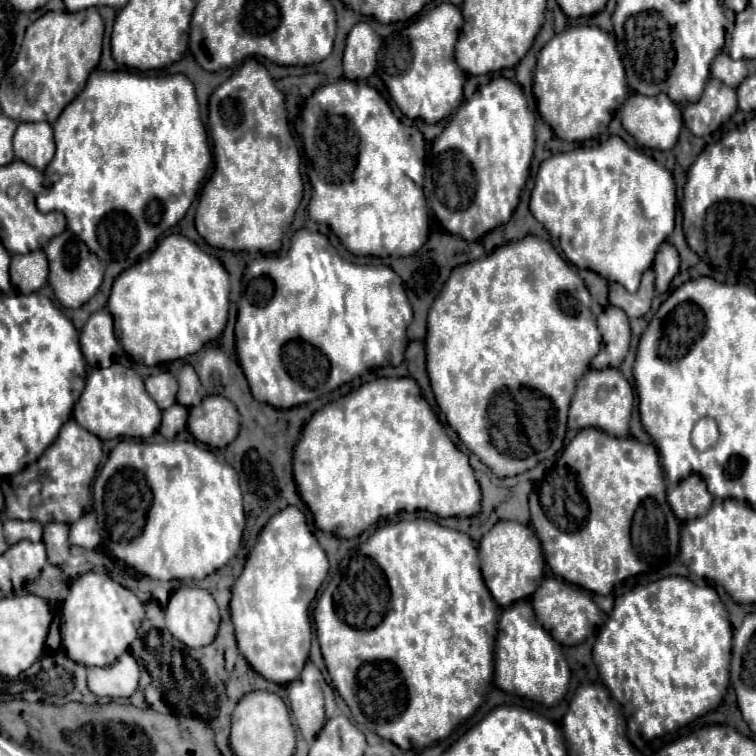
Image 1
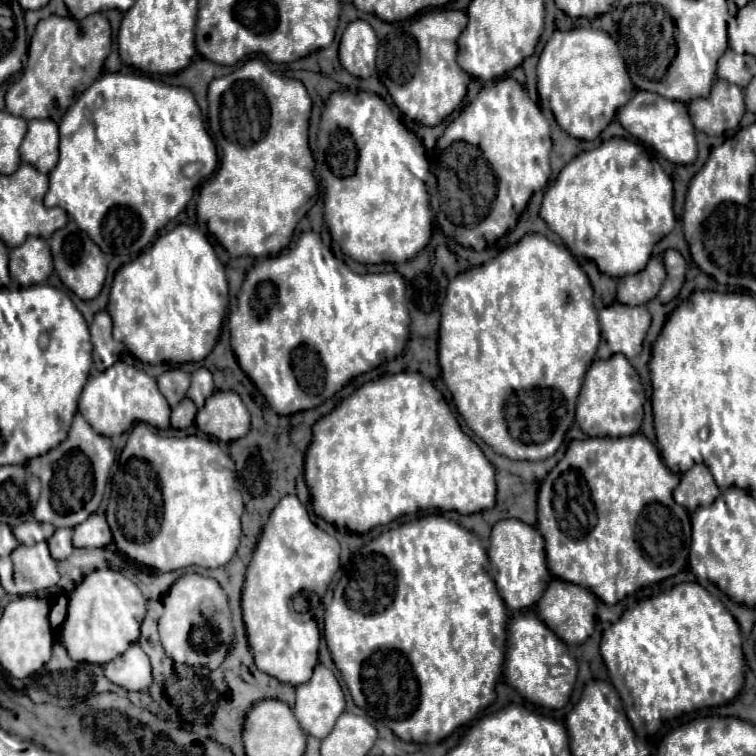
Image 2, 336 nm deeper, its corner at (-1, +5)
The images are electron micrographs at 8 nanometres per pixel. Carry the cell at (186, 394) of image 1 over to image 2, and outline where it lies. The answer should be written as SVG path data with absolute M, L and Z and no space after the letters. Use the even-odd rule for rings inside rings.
M199 368L191 374L191 386L187 390L187 398L195 402L197 408L203 408L205 400L213 394L213 376L207 368Z

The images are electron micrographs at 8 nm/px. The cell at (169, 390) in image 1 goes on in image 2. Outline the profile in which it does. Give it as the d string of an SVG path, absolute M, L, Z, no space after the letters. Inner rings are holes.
M167 370L157 378L159 392L167 398L171 406L177 406L177 402L185 398L189 382L191 382L191 376L183 370Z

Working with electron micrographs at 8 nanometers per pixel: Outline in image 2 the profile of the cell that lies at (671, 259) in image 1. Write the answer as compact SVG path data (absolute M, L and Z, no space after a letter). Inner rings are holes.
M667 250L663 256L663 264L667 270L667 278L665 284L661 288L661 292L657 294L657 298L661 302L669 302L683 286L685 282L685 260L677 250Z

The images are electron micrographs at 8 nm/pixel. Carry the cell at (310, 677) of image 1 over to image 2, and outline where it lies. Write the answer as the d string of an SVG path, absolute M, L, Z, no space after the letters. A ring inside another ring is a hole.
M317 664L313 678L297 686L297 702L293 710L299 726L307 734L319 740L329 736L345 710L345 694L329 668Z

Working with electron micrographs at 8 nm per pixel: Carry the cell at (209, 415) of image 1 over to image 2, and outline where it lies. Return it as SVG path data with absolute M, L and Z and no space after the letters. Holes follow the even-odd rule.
M217 390L197 412L195 424L203 434L219 442L231 442L249 432L249 412L239 394Z

